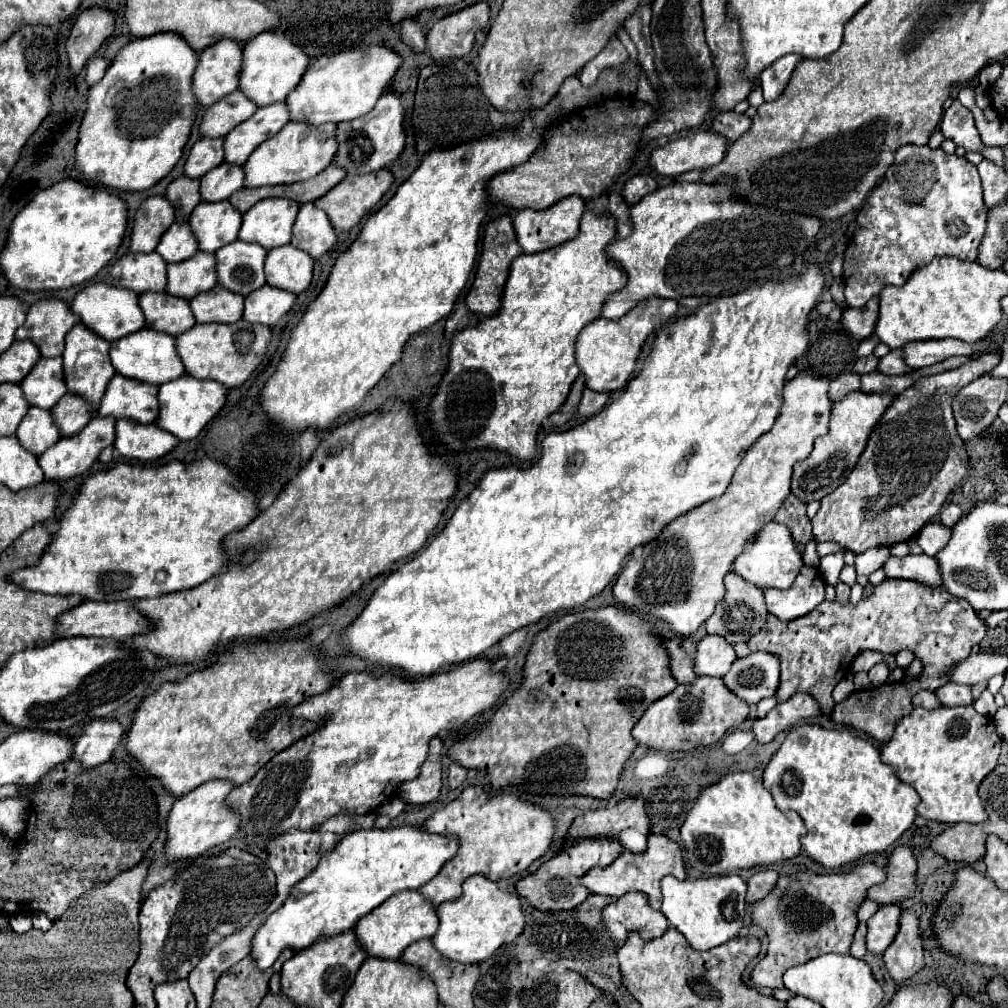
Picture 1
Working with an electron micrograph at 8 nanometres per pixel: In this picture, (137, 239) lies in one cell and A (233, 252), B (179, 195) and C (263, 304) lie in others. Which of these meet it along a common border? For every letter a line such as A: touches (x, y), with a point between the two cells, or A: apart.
A: apart
B: touches (173, 205)
C: apart

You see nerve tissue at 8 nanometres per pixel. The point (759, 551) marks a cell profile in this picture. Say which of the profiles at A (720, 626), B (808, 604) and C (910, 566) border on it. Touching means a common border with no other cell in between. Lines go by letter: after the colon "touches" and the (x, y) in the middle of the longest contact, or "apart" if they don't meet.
A: touches (747, 580)
B: touches (785, 588)
C: apart

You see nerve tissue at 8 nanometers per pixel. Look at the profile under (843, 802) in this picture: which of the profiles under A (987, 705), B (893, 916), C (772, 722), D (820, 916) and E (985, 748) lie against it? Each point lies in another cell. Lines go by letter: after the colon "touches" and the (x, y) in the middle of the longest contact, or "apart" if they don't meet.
A: apart
B: apart
C: touches (798, 725)
D: touches (847, 867)
E: touches (901, 780)

